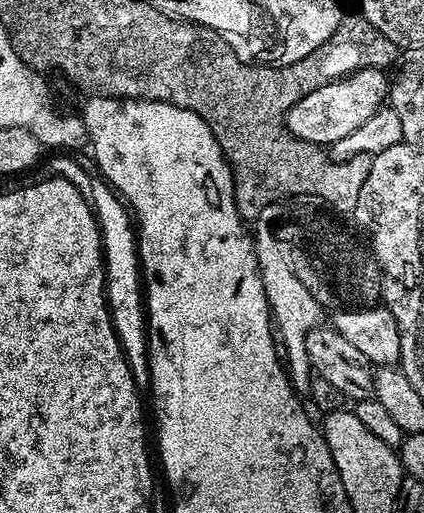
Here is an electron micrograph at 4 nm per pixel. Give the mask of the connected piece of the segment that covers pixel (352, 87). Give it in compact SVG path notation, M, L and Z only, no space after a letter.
M360 68L358 72L352 72L350 76L340 76L339 79L305 94L301 102L297 102L287 111L285 117L287 129L297 138L320 146L330 146L349 138L349 134L353 134L357 126L365 126L365 122L373 118L376 110L384 107L389 96L389 76L387 75L388 73L382 68Z

